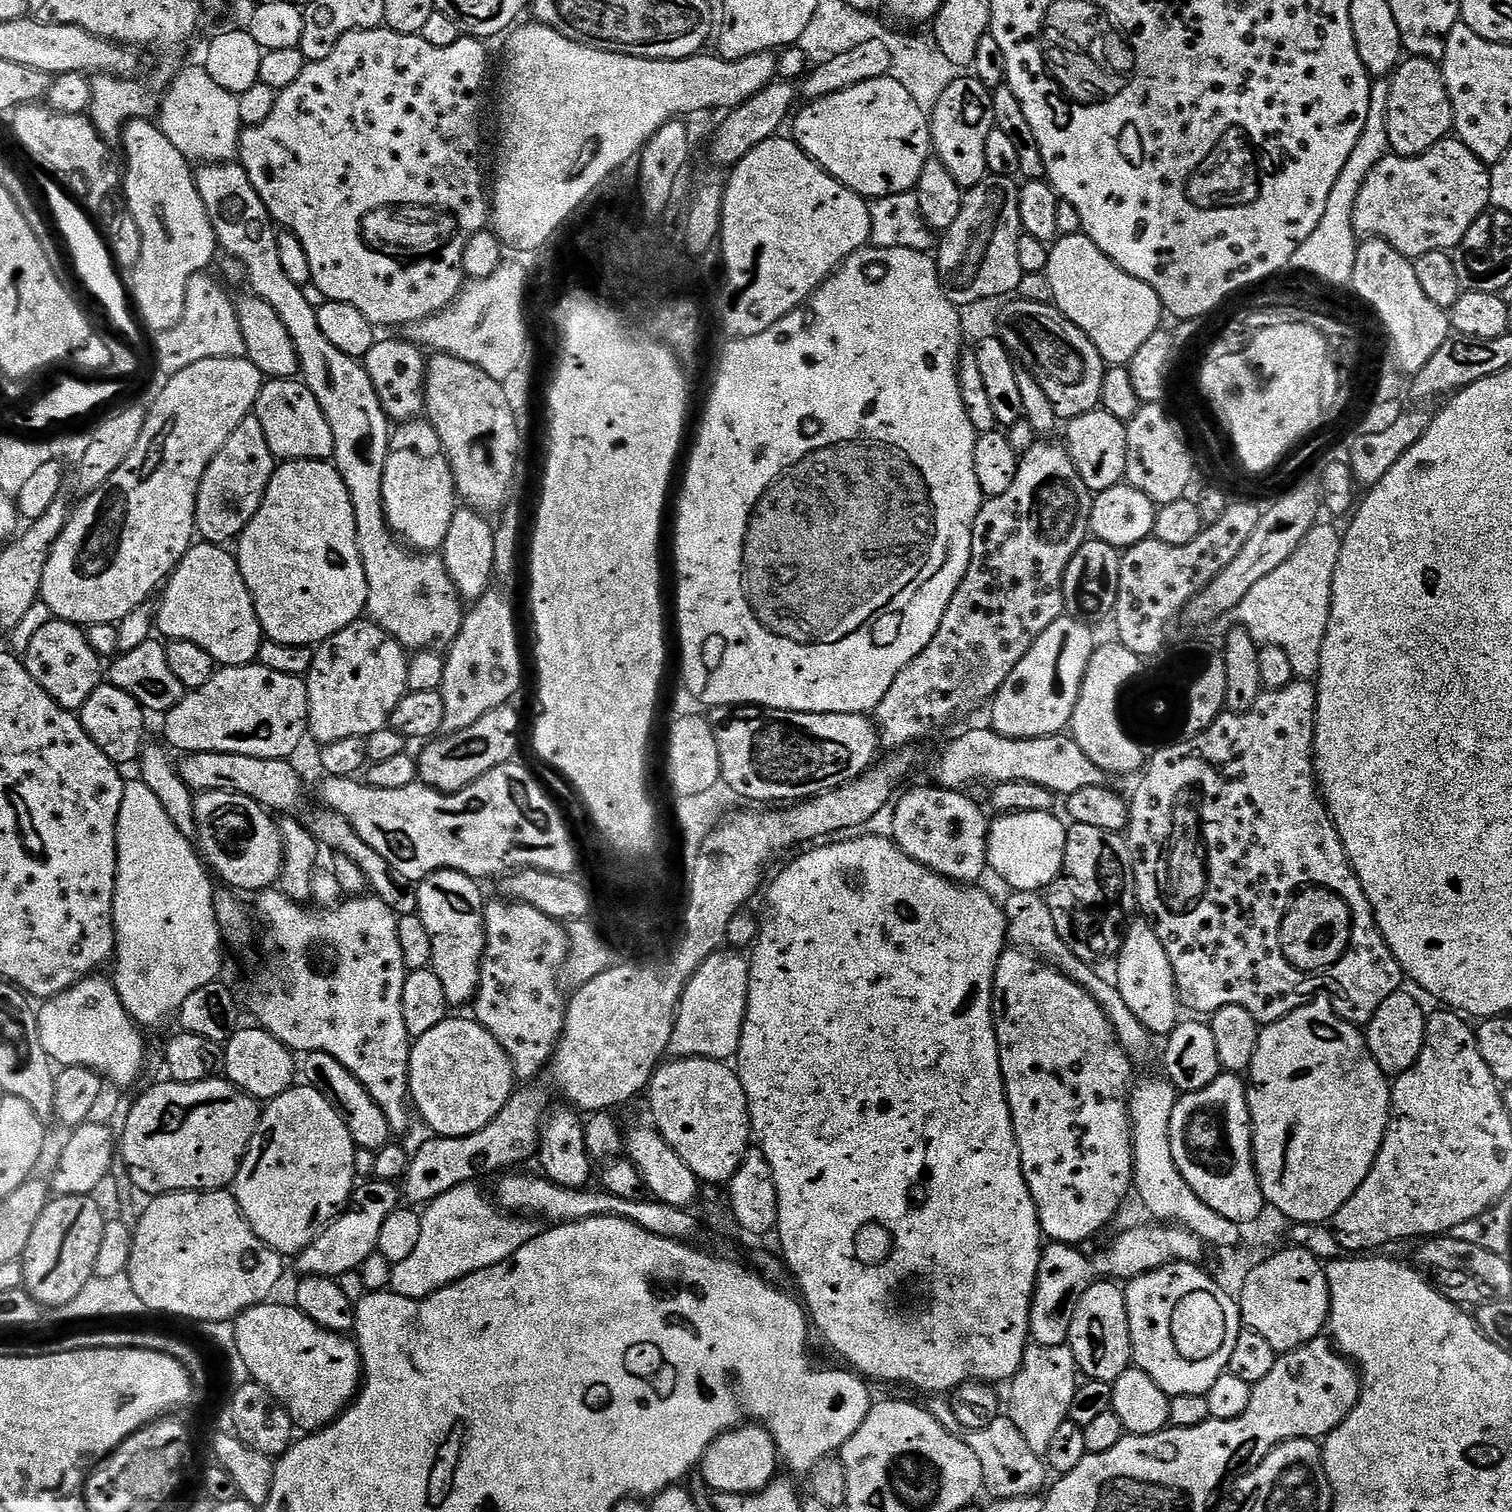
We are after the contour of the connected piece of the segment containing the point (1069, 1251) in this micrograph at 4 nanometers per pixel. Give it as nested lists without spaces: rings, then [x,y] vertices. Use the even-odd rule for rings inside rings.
[[[1148,1222],[1145,1228],[1128,1228],[1109,1248],[1087,1256],[1079,1247],[1071,1244],[1048,1242],[1043,1245],[1038,1262],[1038,1278],[1034,1298],[1030,1306],[1030,1336],[1042,1347],[1067,1345],[1070,1322],[1076,1303],[1101,1278],[1127,1282],[1136,1276],[1164,1268],[1167,1264],[1201,1263],[1206,1244],[1190,1230],[1174,1224]]]

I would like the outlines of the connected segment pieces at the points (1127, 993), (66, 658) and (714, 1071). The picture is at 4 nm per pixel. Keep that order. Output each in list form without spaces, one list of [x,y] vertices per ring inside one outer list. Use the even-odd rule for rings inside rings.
[[[1136,918],[1127,925],[1120,955],[1114,960],[1114,983],[1121,992],[1123,1001],[1144,1029],[1153,1037],[1164,1038],[1181,1023],[1182,1005],[1174,982],[1174,970],[1170,970],[1170,958],[1166,958],[1166,950],[1158,938],[1155,927],[1147,919],[1144,920]]]
[[[53,618],[34,634],[30,646],[22,653],[22,659],[28,672],[58,702],[58,706],[69,710],[78,710],[94,694],[94,690],[102,683],[102,658],[90,646],[88,633],[81,625],[71,624],[65,620]]]
[[[672,1058],[657,1067],[652,1082],[646,1089],[647,1096],[652,1103],[652,1116],[656,1119],[654,1127],[678,1154],[678,1158],[682,1158],[682,1162],[686,1162],[686,1166],[690,1166],[690,1170],[694,1170],[694,1174],[705,1185],[727,1185],[738,1170],[738,1166],[742,1166],[752,1136],[752,1120],[748,1117],[748,1099],[735,1071],[722,1060]]]

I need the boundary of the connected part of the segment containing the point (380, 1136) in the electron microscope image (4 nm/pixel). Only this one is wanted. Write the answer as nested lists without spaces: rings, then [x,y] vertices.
[[[325,1052],[307,1053],[302,1060],[302,1080],[307,1087],[322,1093],[330,1102],[330,1106],[334,1106],[336,1113],[346,1122],[346,1130],[350,1130],[350,1138],[356,1143],[357,1148],[377,1153],[393,1139],[394,1133],[390,1130],[390,1122],[386,1122],[386,1114],[378,1110],[378,1102],[370,1098],[362,1082],[358,1082],[358,1078],[354,1078],[354,1074],[350,1074],[350,1070],[346,1070],[346,1066],[338,1062],[338,1058]]]

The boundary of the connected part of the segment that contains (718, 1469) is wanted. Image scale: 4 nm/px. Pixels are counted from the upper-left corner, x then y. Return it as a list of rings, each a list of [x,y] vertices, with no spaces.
[[[751,1422],[723,1432],[706,1450],[698,1465],[706,1486],[716,1494],[725,1492],[735,1496],[754,1496],[771,1480],[777,1479],[778,1453],[774,1438],[767,1430]]]

